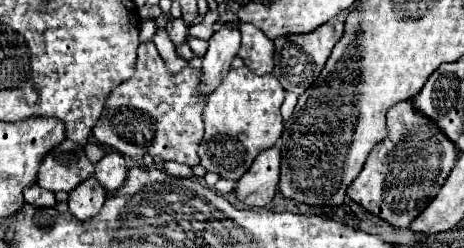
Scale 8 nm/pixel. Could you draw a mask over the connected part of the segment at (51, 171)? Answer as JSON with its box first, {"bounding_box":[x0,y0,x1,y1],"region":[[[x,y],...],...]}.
{"bounding_box":[38,140,94,192],"region":[[[64,140],[42,162],[38,174],[38,186],[58,192],[72,192],[80,182],[94,176],[94,164],[86,158],[84,146]]]}

